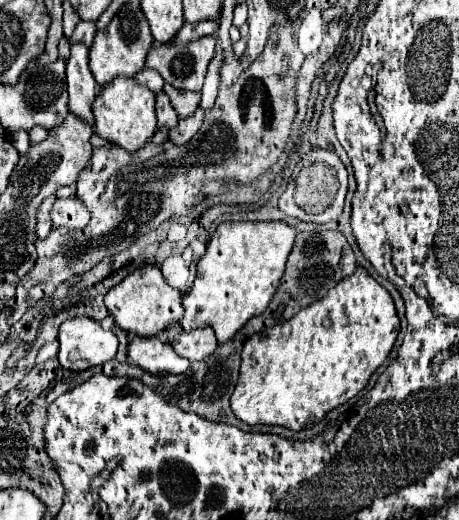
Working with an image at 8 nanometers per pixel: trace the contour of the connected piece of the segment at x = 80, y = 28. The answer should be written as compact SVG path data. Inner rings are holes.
M82 20L82 22L76 26L76 30L74 30L72 38L70 38L70 44L74 44L74 42L84 42L86 46L90 46L92 40L94 40L94 34L96 34L96 24L88 24L88 22Z

